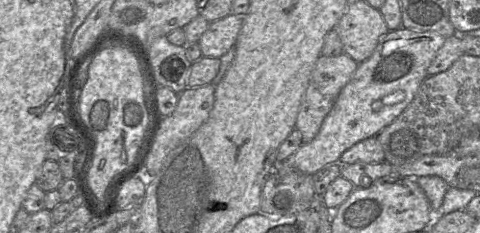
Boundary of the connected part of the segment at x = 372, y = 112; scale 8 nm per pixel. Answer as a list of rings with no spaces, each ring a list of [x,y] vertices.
[[[400,27],[389,31],[376,46],[372,55],[358,64],[351,80],[340,91],[330,112],[323,120],[318,134],[309,143],[302,143],[299,149],[284,162],[304,174],[312,175],[329,164],[338,163],[340,156],[354,144],[376,136],[391,124],[413,100],[420,85],[428,77],[427,70],[445,37],[436,32],[418,32]]]

